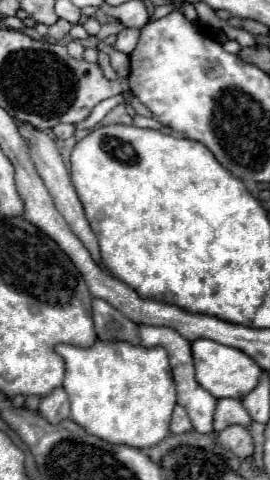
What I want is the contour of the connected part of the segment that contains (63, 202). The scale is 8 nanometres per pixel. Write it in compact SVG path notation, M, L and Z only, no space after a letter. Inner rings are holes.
M20 124L20 132L24 134L24 138L26 138L28 146L30 146L32 162L34 162L34 166L36 166L36 170L38 170L42 182L46 184L46 188L48 188L48 192L50 192L50 196L52 196L52 200L54 200L54 204L56 204L56 208L58 208L58 212L60 212L60 214L64 216L64 220L68 222L70 230L72 230L72 232L80 238L80 242L88 248L88 252L90 252L90 256L94 258L94 262L96 262L102 270L106 270L104 264L102 264L102 260L100 260L98 240L96 240L96 236L94 236L94 232L92 232L92 228L90 228L90 224L88 224L88 220L86 220L86 216L84 216L84 208L82 208L80 200L78 200L78 194L76 194L76 190L74 190L72 182L70 182L70 174L68 174L68 170L66 170L66 166L64 166L64 162L62 162L62 156L60 156L60 152L58 152L54 140L52 140L46 132L40 132L40 130L36 130L34 126L28 126L28 124Z

